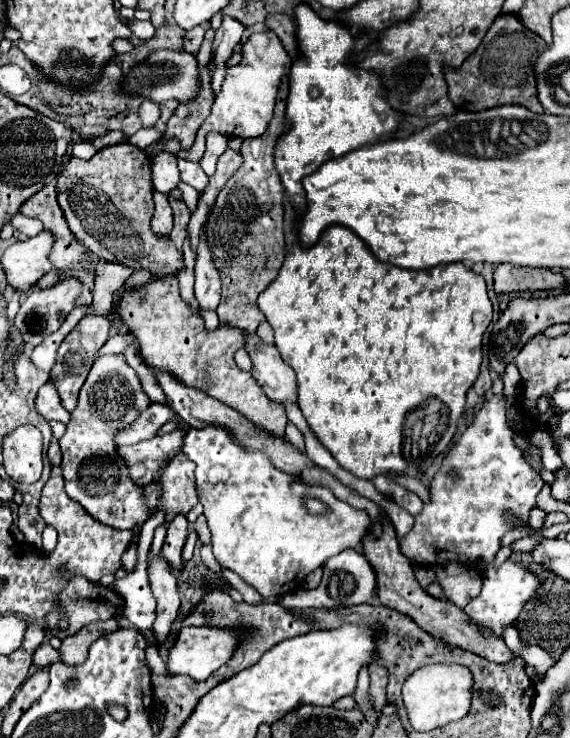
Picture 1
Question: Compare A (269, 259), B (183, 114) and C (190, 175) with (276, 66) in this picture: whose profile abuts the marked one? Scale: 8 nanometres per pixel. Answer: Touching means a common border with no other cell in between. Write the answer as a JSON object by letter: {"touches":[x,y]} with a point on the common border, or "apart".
{"A":{"touches":[272,112]},"B":{"touches":[201,125]},"C":{"touches":[187,160]}}

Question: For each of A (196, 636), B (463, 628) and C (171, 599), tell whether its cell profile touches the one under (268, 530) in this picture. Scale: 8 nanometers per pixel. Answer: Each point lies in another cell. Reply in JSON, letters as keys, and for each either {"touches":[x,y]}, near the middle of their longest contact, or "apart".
{"A":"apart","B":{"touches":[372,534]},"C":"apart"}

